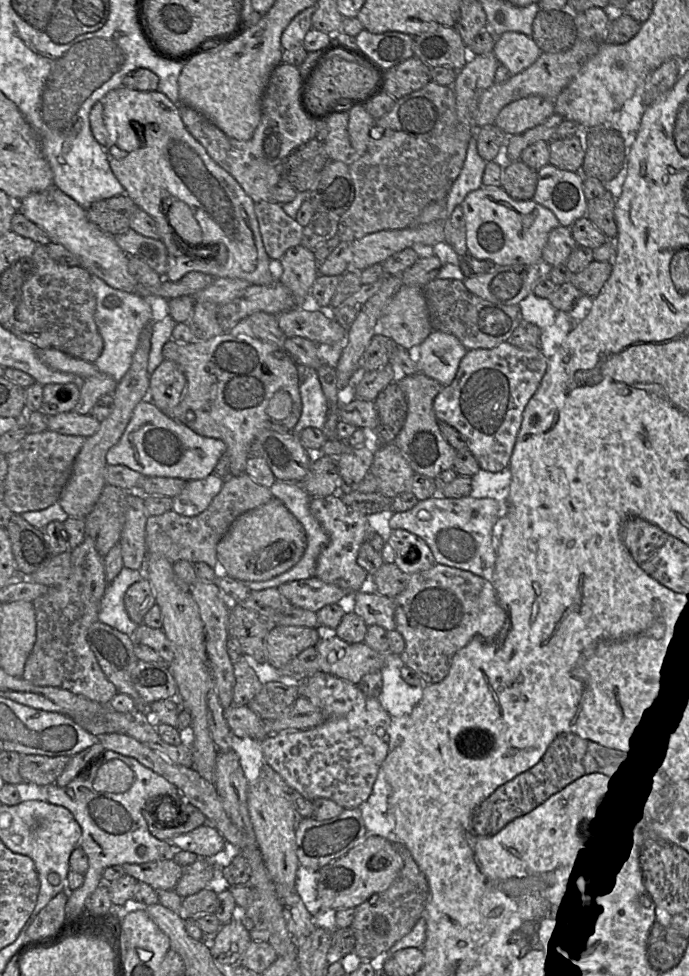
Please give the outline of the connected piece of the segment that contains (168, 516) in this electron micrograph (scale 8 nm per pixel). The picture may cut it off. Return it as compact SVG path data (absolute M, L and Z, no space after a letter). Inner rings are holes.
M246 472L225 479L220 492L200 514L187 517L170 510L161 515L148 516L145 529L147 553L160 555L173 564L179 560L203 562L218 569L216 547L232 522L241 514L273 499L269 488L255 482Z

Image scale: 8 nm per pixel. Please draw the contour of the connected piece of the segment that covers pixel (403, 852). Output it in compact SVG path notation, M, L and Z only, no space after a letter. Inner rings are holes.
M402 842L392 843L403 860L403 868L394 882L383 892L374 894L355 907L355 916L350 928L356 943L352 953L361 959L373 959L388 951L397 941L406 936L423 916L429 897L429 885L425 875Z

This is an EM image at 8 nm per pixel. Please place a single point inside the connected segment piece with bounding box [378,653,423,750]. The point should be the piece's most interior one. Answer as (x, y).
(398, 698)

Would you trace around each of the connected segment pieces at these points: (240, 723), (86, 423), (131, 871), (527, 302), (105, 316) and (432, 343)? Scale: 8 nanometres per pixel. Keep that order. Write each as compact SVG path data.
M231 705L223 710L223 715L233 736L258 741L267 737L264 721L247 706Z
M72 411L49 416L47 425L50 431L87 438L99 429L100 422L91 414L83 415Z
M171 859L142 864L126 863L122 868L127 875L148 884L154 890L174 890L182 875L182 866Z
M533 293L518 305L522 319L540 328L540 350L546 358L551 358L576 324L572 315L555 309L547 298L537 297Z
M91 275L91 286L96 297L94 319L104 343L103 351L94 364L100 373L119 382L130 368L142 330L154 322L152 302L136 293L110 287L94 275Z
M432 331L415 349L414 356L419 373L446 387L454 380L467 351L468 349L454 335Z

